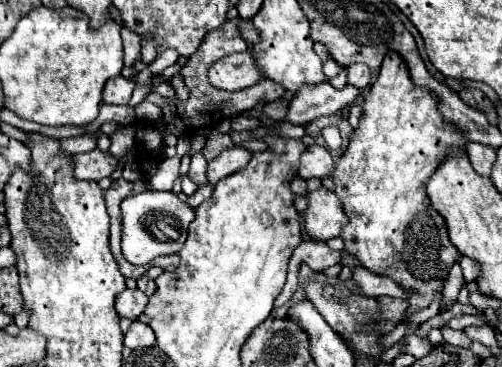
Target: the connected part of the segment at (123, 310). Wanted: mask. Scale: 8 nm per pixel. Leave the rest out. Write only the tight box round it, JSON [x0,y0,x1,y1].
[116,289,148,321]

